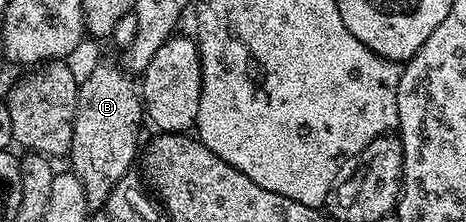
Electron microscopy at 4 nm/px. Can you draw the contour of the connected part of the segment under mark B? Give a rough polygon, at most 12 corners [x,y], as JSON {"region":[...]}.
{"region":[[117,63],[78,85],[69,167],[105,205],[140,152],[139,89]]}

